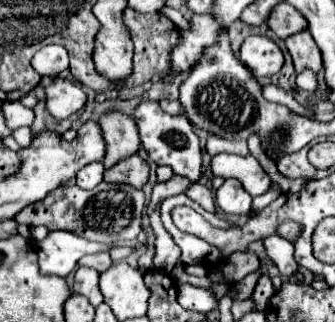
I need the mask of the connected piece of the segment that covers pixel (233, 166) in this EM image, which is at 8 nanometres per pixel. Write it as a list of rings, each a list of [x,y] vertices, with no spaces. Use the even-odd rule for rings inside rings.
[[[220,153],[218,157],[212,157],[210,167],[212,167],[214,175],[220,175],[224,179],[228,179],[228,177],[238,179],[252,197],[268,191],[268,187],[272,183],[270,175],[260,167],[260,163],[252,155],[240,157],[240,155]]]

